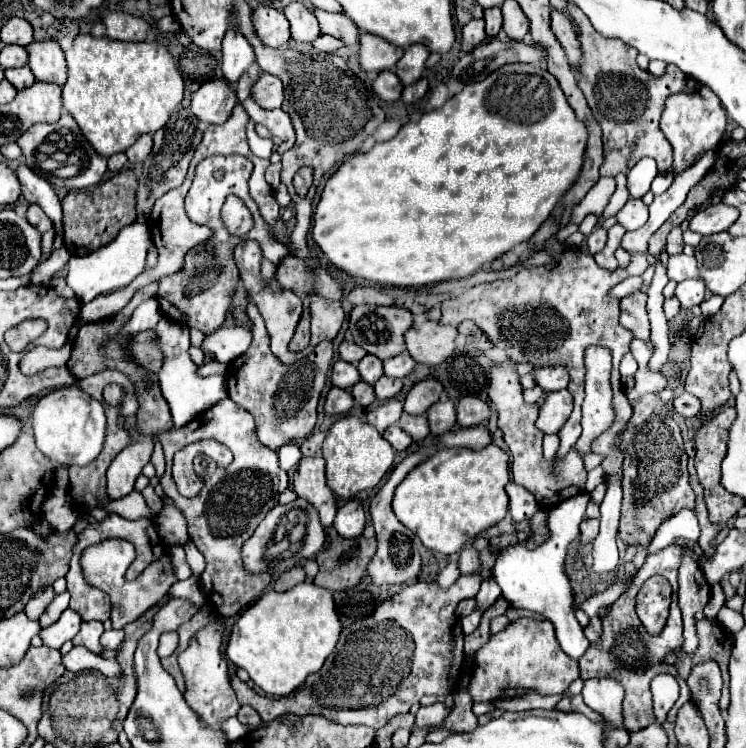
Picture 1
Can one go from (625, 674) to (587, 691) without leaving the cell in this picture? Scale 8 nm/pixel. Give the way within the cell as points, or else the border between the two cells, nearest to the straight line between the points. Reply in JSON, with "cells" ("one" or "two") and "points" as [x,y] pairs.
{"cells":"two","points":[[584,680],[594,678],[611,678],[612,680],[617,680],[622,685],[622,688],[625,692],[622,704],[623,727]]}

